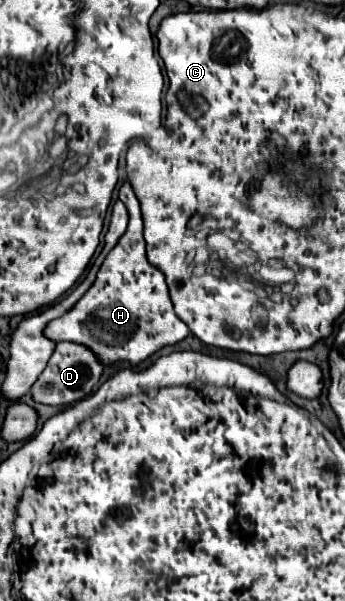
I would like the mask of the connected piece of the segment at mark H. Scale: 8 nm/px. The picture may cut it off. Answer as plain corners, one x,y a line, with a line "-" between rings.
129,182
121,186
119,200
129,212
127,232
107,254
91,290
87,290
87,294
83,294
83,298
67,310
67,314
63,314
63,318
49,322
43,334
47,334
51,342
79,342
81,346
87,346
103,364
129,362
131,366
137,366
163,346
181,342
189,334
189,328
173,312
163,272
151,266
145,258
141,208

